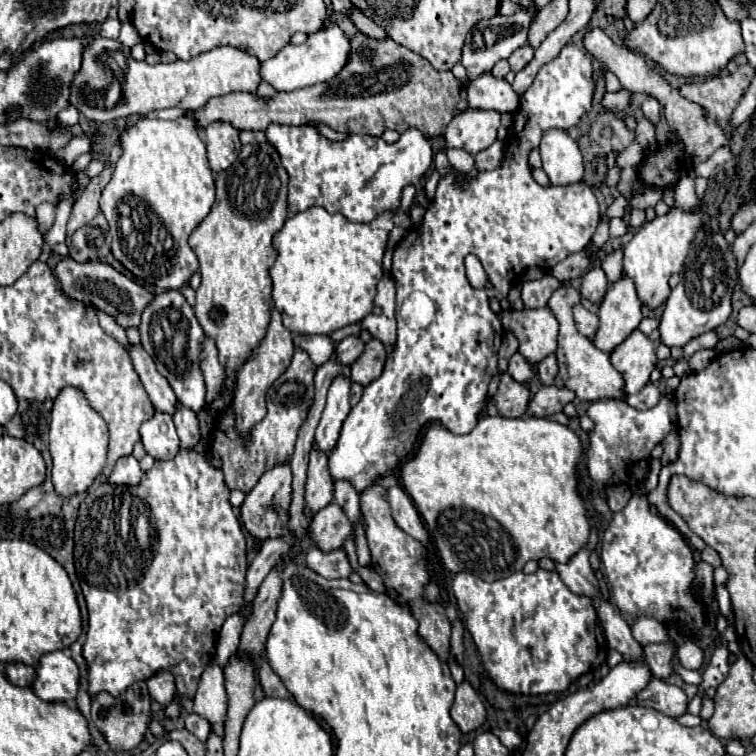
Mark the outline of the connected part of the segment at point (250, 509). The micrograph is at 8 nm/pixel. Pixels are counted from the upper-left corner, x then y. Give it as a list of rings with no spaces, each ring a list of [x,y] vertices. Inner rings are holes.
[[[278,465],[276,469],[270,469],[268,473],[264,473],[256,487],[246,495],[244,503],[240,505],[240,521],[244,525],[244,529],[256,537],[256,539],[270,539],[270,537],[282,537],[284,535],[284,509],[288,509],[288,501],[292,495],[292,471],[290,465]]]

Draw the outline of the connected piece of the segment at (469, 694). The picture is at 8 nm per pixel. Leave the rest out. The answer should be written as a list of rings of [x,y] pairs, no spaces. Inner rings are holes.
[[[468,681],[456,685],[456,699],[452,705],[452,719],[462,729],[462,733],[470,733],[484,723],[486,709],[480,701],[478,693],[472,689]]]

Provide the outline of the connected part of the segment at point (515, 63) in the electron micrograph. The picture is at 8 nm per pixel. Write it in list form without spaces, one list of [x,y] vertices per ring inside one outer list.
[[[524,45],[524,47],[516,49],[516,51],[508,57],[510,69],[512,69],[514,73],[518,73],[520,69],[524,69],[524,65],[528,65],[528,61],[532,59],[532,55],[534,55],[534,49],[532,49],[530,45]]]

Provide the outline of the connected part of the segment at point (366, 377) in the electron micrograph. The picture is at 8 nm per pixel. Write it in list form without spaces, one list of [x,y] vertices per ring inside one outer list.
[[[370,339],[366,343],[366,349],[360,355],[360,359],[356,359],[352,363],[352,375],[350,375],[352,381],[366,387],[368,383],[372,383],[374,379],[380,377],[380,373],[384,369],[384,361],[386,361],[386,349],[384,349],[382,341]]]

